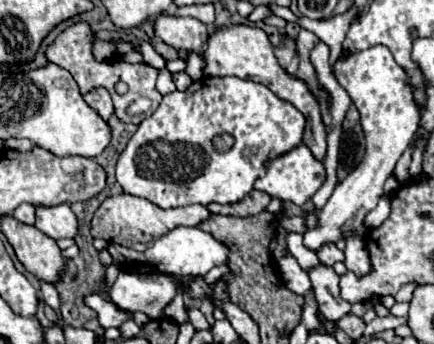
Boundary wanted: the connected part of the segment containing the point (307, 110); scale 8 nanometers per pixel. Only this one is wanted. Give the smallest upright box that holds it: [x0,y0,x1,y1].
[202,25,326,161]

